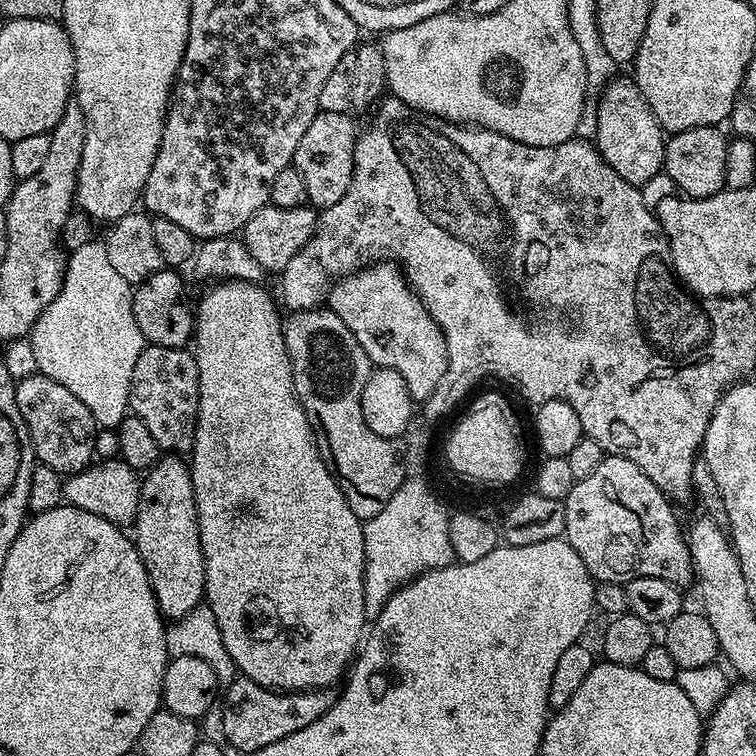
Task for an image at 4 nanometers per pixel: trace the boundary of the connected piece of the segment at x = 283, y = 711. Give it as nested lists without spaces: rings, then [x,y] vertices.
[[[237,678],[227,685],[222,696],[224,706],[224,739],[240,752],[254,754],[270,742],[278,742],[306,726],[318,722],[326,710],[335,704],[337,693],[332,690],[309,690],[306,692],[273,692],[258,686],[258,682]]]

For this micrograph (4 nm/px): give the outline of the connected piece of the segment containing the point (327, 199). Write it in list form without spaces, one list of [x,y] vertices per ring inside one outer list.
[[[317,112],[314,122],[302,134],[292,164],[306,181],[308,204],[317,210],[334,206],[342,194],[350,190],[352,172],[356,169],[354,150],[358,139],[358,128],[352,125],[353,117],[347,112]]]

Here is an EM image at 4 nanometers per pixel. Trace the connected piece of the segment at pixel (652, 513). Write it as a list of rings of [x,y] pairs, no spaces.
[[[605,455],[604,460],[598,462],[594,474],[576,481],[563,501],[566,510],[564,536],[578,558],[582,558],[586,570],[597,581],[625,585],[634,578],[662,578],[678,585],[681,590],[687,589],[688,583],[693,583],[692,555],[685,529],[680,529],[680,520],[671,508],[673,505],[669,497],[661,488],[654,486],[654,482],[650,482],[642,470],[638,470],[634,462],[621,456]]]

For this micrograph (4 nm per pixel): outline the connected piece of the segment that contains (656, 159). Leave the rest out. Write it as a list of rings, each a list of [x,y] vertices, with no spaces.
[[[617,75],[602,89],[599,96],[600,100],[596,104],[598,130],[594,143],[600,151],[600,157],[616,171],[618,178],[637,186],[645,186],[656,175],[661,175],[666,143],[664,129],[660,127],[658,118],[650,110],[631,75]]]

